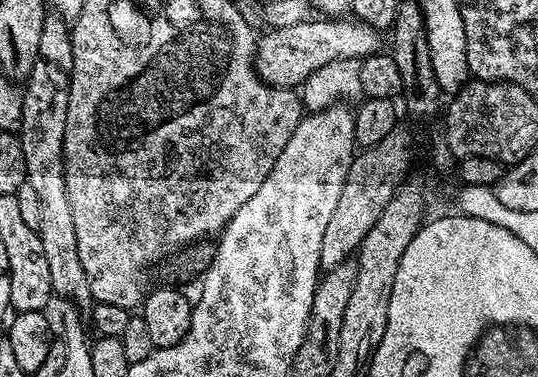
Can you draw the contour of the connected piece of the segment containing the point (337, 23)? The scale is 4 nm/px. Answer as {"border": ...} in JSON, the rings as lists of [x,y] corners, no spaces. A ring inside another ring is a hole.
{"border":[[[310,17],[304,23],[287,29],[272,28],[269,35],[257,39],[255,66],[260,79],[271,87],[296,88],[305,78],[323,65],[331,65],[337,59],[357,59],[376,55],[382,50],[379,31],[353,17]]]}

